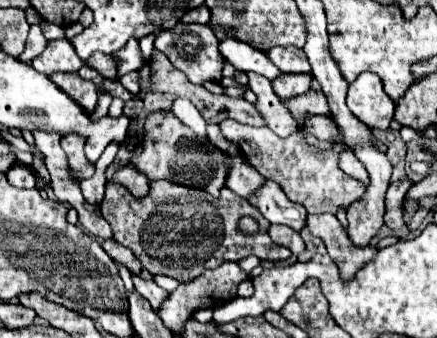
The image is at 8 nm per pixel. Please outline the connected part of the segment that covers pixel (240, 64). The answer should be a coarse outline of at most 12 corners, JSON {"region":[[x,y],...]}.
{"region":[[238,40],[218,46],[222,58],[240,72],[276,80],[282,72],[262,52]]}

